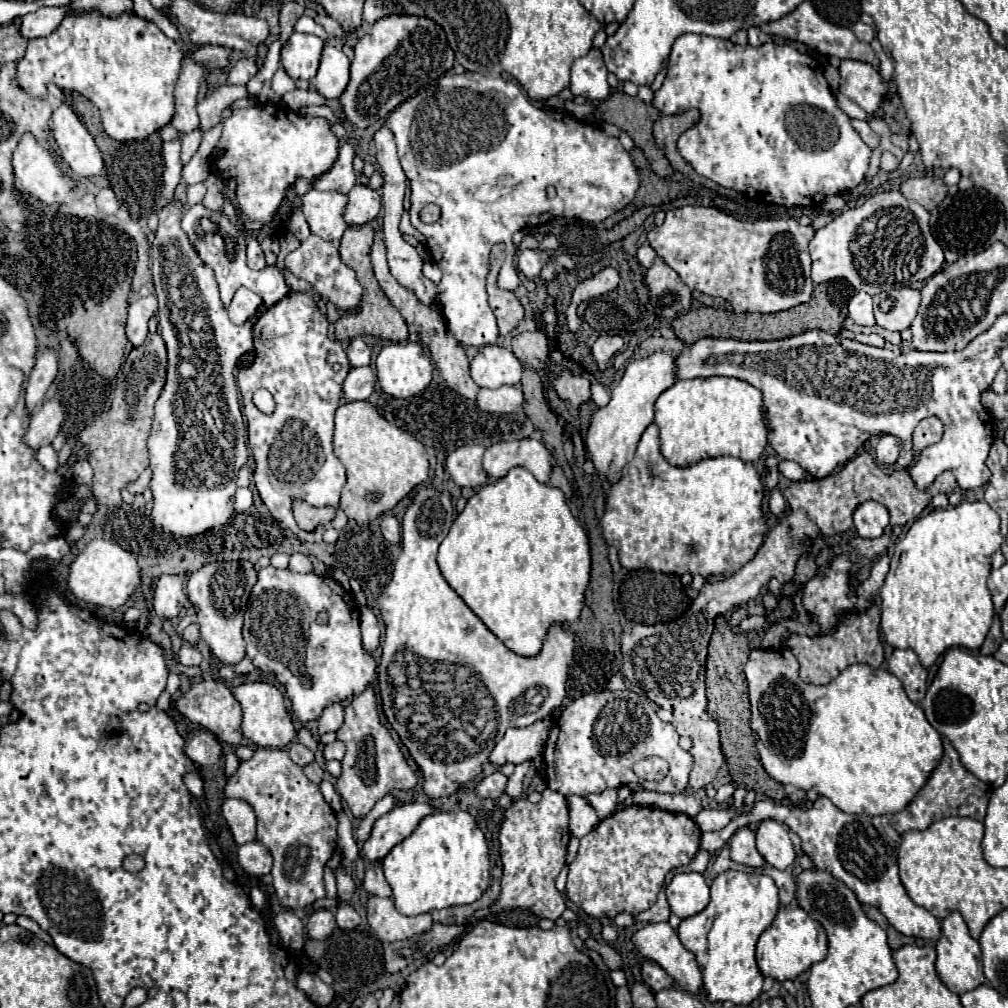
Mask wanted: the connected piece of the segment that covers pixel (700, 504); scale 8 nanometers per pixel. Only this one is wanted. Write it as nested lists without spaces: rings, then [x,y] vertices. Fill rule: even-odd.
[[[651,424],[637,446],[633,462],[625,466],[623,478],[615,484],[603,484],[607,492],[605,514],[601,518],[603,538],[609,546],[615,546],[619,552],[619,562],[625,570],[653,570],[665,574],[701,574],[703,578],[711,576],[733,576],[741,566],[753,560],[759,546],[763,544],[765,520],[761,502],[765,490],[761,476],[753,464],[741,462],[733,456],[705,458],[691,466],[673,466],[661,454],[659,428]]]

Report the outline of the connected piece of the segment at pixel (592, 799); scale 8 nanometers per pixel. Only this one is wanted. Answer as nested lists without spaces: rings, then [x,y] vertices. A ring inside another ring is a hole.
[[[617,789],[603,790],[599,794],[587,794],[589,804],[593,806],[593,810],[597,812],[599,820],[609,818],[615,812],[615,804],[617,804],[618,793]]]

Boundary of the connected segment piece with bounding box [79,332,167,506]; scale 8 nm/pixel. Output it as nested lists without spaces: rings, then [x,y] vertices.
[[[159,332],[147,334],[145,342],[133,348],[121,368],[121,376],[117,378],[117,388],[113,396],[113,404],[104,411],[93,426],[87,426],[79,440],[85,444],[89,452],[89,464],[95,470],[95,478],[91,484],[91,492],[97,504],[119,506],[121,490],[139,478],[139,474],[149,466],[147,456],[147,438],[153,420],[153,406],[159,398],[167,376],[167,350]]]

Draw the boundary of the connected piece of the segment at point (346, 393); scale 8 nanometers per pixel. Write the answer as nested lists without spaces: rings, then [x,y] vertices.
[[[369,366],[351,368],[343,386],[341,386],[341,392],[343,392],[343,398],[347,402],[367,400],[373,392],[373,386],[375,386],[375,374]]]

